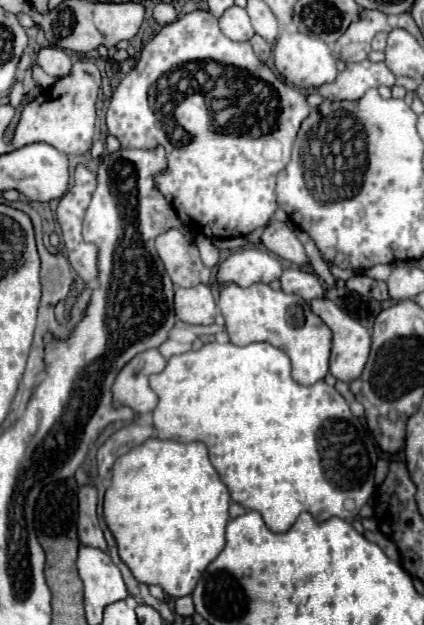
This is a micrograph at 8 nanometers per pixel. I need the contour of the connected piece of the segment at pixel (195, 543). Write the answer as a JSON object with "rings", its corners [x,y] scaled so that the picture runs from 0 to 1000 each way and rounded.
{"rings":[[[349,702],[340,712],[325,712],[321,718],[307,718],[292,731],[274,734],[274,744],[264,750],[264,773],[245,792],[245,834],[278,869],[283,894],[302,904],[302,910],[311,914],[321,930],[330,930],[340,936],[377,936],[387,942],[387,949],[396,949],[401,955],[434,955],[458,946],[481,910],[528,878],[528,846],[538,837],[538,808],[542,808],[542,789],[538,789],[533,776],[519,770],[509,750],[500,747],[500,741],[491,734],[491,718],[481,709],[420,709],[420,706],[401,706],[401,702]]]}

